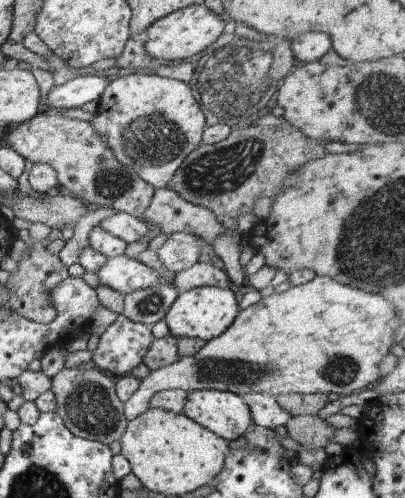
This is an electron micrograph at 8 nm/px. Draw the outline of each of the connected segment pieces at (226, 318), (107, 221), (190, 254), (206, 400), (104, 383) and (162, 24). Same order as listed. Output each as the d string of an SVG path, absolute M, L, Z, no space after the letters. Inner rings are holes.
M201 286L179 293L166 313L165 321L170 335L176 338L199 338L209 341L224 334L236 320L241 309L236 295L231 289Z
M124 212L104 217L99 222L99 226L130 244L149 240L147 236L151 229L148 223L148 221L140 220L140 218Z
M180 231L168 235L167 241L156 251L156 256L170 272L182 272L200 260L205 244L200 236Z
M212 389L187 393L183 413L228 442L240 439L253 422L241 395L230 391Z
M67 366L51 378L51 391L56 400L56 412L74 436L109 445L120 440L128 421L124 416L124 403L118 398L112 376L88 366Z
M194 5L186 7L168 16L159 18L147 28L148 39L144 42L144 50L148 56L154 56L158 60L184 60L190 58L204 48L208 48L224 32L224 26L228 18L220 18L205 5Z

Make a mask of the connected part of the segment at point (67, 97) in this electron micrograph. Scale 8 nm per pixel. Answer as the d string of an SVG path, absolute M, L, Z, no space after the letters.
M98 75L76 77L61 86L52 87L44 101L48 102L54 111L80 107L100 98L110 81L111 78Z

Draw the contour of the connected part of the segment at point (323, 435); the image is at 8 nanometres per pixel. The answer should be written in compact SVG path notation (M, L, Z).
M294 415L286 424L288 436L304 450L324 448L336 429L326 419L316 415Z

